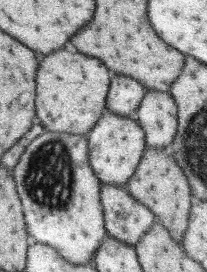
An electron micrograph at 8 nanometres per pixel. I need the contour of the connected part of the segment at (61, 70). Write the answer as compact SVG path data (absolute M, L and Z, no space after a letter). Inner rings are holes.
M67 50L45 56L37 70L37 118L51 132L87 135L106 108L112 71L101 60Z

